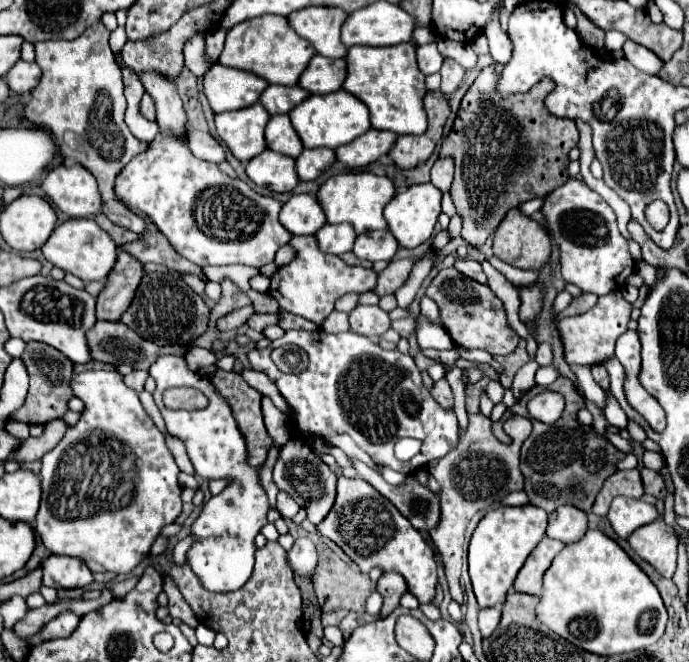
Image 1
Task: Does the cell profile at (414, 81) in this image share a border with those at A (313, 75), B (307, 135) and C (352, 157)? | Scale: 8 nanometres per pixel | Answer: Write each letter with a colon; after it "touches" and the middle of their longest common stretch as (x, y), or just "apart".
A: touches (346, 73)
B: touches (360, 101)
C: touches (385, 130)

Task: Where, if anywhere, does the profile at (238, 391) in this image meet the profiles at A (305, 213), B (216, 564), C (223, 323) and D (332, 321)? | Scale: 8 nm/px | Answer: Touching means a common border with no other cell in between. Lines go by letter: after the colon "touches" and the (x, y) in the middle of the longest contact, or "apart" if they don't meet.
A: apart
B: touches (236, 422)
C: apart
D: apart

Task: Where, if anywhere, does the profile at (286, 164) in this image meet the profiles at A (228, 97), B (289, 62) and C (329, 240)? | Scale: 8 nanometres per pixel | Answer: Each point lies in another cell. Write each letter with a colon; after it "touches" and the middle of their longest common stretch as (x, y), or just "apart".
A: apart
B: apart
C: apart

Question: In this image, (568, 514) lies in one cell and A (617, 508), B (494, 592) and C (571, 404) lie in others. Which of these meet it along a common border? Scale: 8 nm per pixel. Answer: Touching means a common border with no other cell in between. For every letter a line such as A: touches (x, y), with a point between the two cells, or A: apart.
A: apart
B: touches (547, 524)
C: touches (572, 505)

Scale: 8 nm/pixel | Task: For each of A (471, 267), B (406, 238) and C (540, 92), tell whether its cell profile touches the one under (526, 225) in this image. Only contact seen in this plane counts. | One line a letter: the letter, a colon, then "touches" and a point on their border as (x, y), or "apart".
A: apart
B: apart
C: touches (502, 219)

